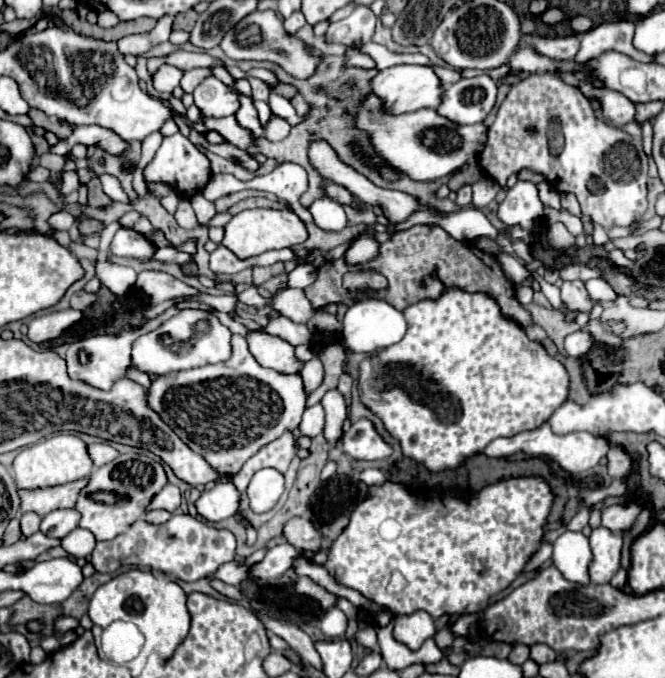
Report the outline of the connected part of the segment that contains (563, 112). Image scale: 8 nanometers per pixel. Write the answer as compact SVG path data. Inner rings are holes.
M530 75L518 83L510 85L506 99L500 103L496 121L488 129L488 139L484 149L478 155L478 163L486 177L494 179L500 187L506 187L510 175L520 173L522 169L530 169L546 177L546 181L558 193L574 193L582 213L590 215L594 223L604 229L610 227L626 227L632 221L640 219L648 207L646 201L646 181L648 181L648 157L642 149L642 139L628 135L624 129L616 129L596 117L592 105L586 101L582 91L574 85L566 85L562 79L554 79L550 75ZM558 119L564 133L564 149L560 155L552 155L548 147L548 127L550 121Z

